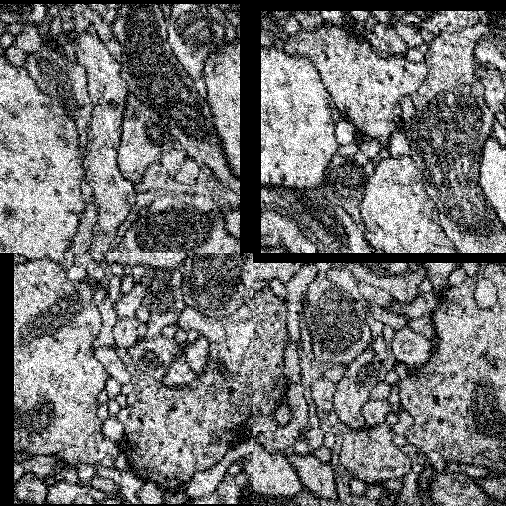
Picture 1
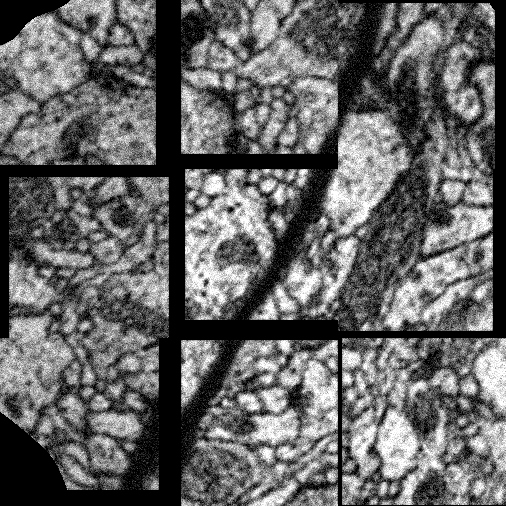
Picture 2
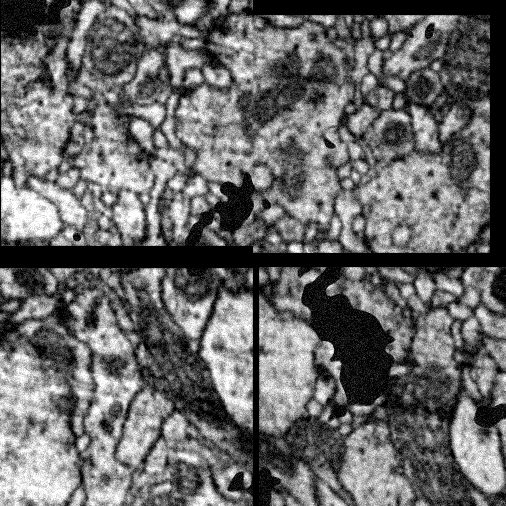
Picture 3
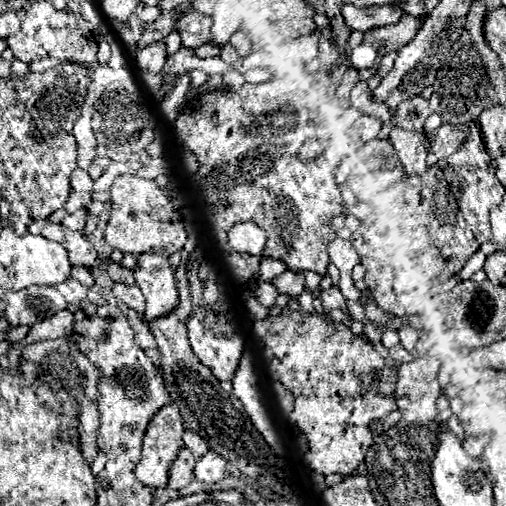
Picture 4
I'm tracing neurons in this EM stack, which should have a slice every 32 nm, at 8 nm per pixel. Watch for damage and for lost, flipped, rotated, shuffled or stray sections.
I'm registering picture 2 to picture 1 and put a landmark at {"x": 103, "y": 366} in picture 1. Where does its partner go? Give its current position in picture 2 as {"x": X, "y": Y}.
{"x": 152, "y": 250}

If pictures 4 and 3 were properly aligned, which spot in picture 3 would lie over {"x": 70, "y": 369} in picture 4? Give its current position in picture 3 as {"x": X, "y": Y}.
{"x": 59, "y": 348}

